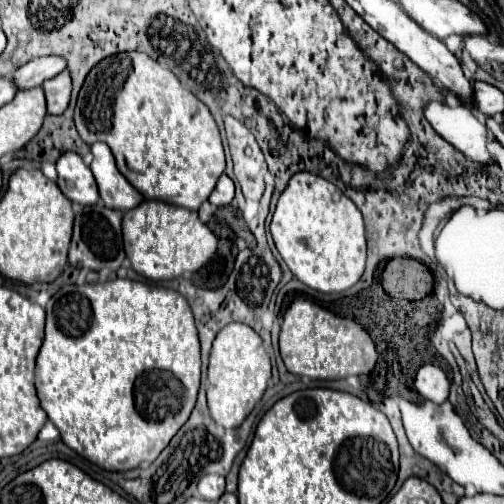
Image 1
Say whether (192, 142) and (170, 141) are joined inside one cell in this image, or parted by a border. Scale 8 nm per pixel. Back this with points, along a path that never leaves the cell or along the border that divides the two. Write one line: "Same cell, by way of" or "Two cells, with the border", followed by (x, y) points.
Same cell, by way of (179, 130)

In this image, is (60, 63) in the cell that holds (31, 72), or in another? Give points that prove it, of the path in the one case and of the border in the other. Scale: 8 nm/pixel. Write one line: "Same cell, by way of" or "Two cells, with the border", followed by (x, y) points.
Same cell, by way of (43, 66)

